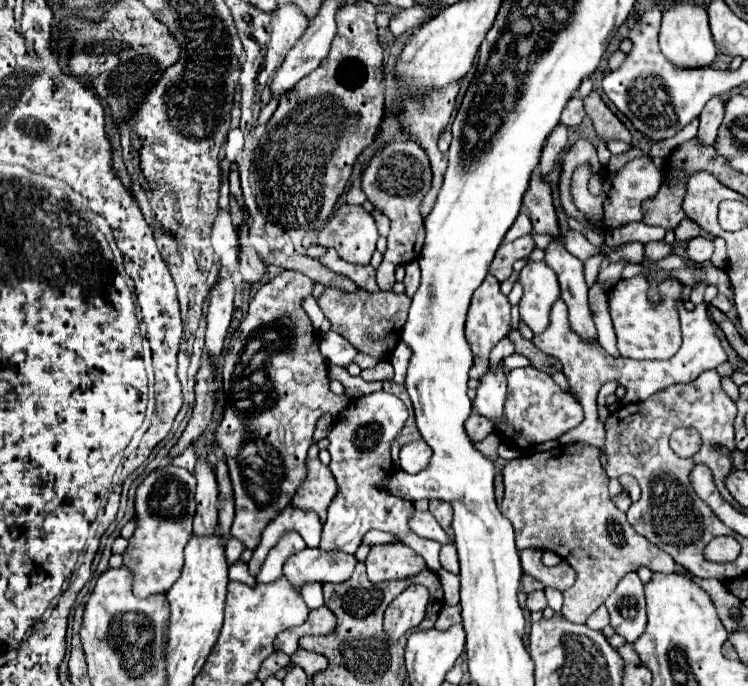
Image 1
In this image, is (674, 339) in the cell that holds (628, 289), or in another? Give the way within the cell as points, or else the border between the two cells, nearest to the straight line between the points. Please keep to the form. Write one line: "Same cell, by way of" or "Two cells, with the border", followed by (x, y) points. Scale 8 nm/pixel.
Same cell, by way of (632, 307), (674, 334)

